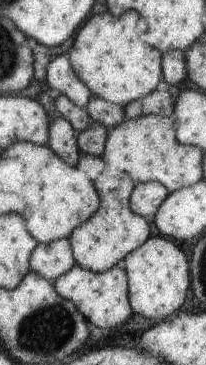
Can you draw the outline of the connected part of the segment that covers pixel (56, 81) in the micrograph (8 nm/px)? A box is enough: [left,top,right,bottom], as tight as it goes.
[46,55,94,108]

